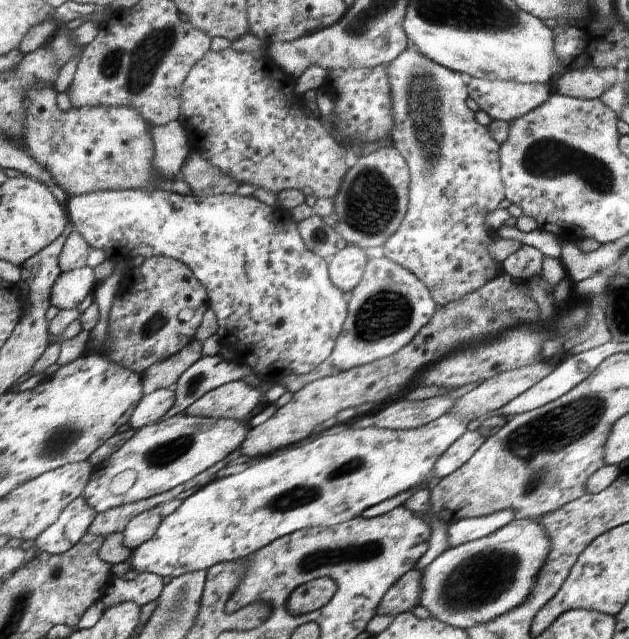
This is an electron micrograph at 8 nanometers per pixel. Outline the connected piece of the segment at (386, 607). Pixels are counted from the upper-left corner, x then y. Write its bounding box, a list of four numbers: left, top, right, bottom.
[378,569,422,617]

